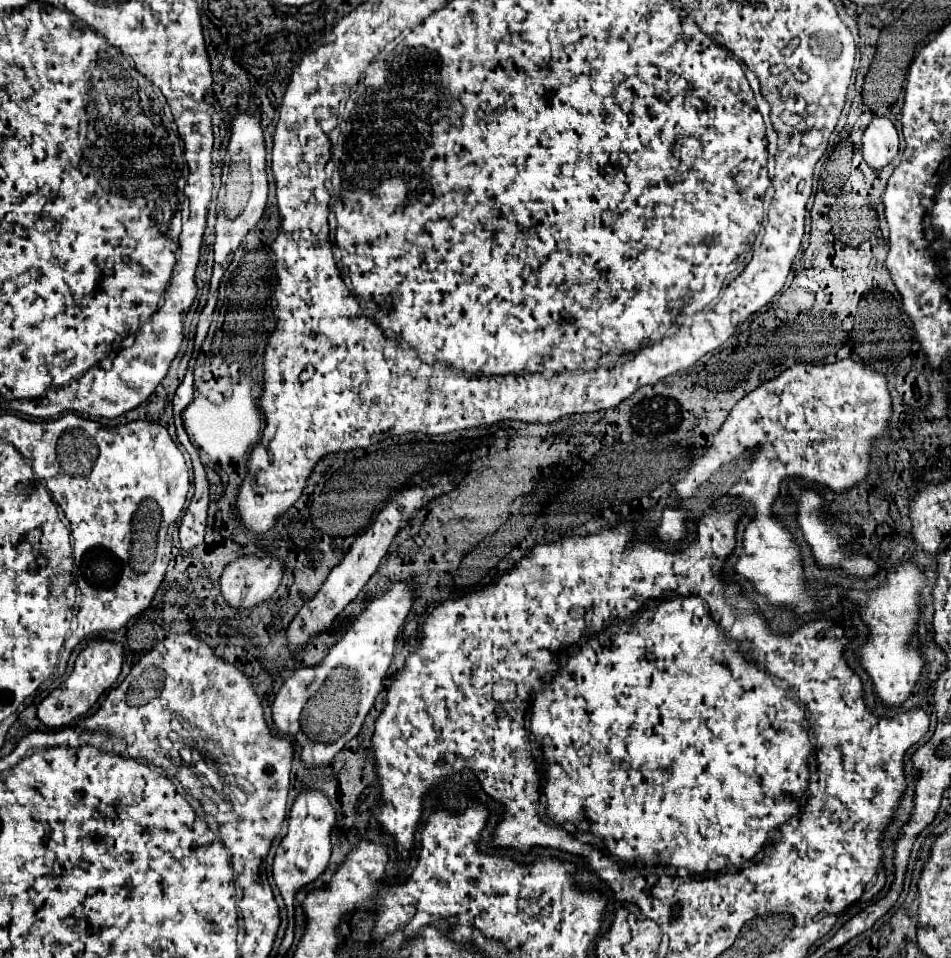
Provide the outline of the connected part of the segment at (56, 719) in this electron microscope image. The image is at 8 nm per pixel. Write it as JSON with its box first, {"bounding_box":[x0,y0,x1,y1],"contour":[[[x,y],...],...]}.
{"bounding_box":[37,639,123,727],"contour":[[[93,639],[79,655],[73,665],[71,675],[49,693],[47,699],[41,701],[37,707],[37,717],[47,725],[47,727],[63,727],[69,725],[75,717],[85,715],[97,699],[117,681],[121,673],[121,663],[123,663],[123,647],[119,643],[107,641],[107,639]]]}

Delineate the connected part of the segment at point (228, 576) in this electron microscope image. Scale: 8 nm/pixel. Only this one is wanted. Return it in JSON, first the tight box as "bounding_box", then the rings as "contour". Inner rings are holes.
{"bounding_box":[221,555,285,609],"contour":[[[255,555],[237,557],[231,563],[227,563],[223,569],[221,593],[231,607],[251,609],[257,603],[267,601],[277,591],[283,571],[285,571],[285,563],[283,563],[283,559],[277,559],[277,557],[255,557]]]}

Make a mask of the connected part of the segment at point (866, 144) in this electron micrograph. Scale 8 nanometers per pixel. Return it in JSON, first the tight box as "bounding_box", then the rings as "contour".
{"bounding_box":[863,117,899,167],"contour":[[[873,117],[863,133],[863,159],[871,167],[885,167],[899,149],[899,137],[889,117]]]}

